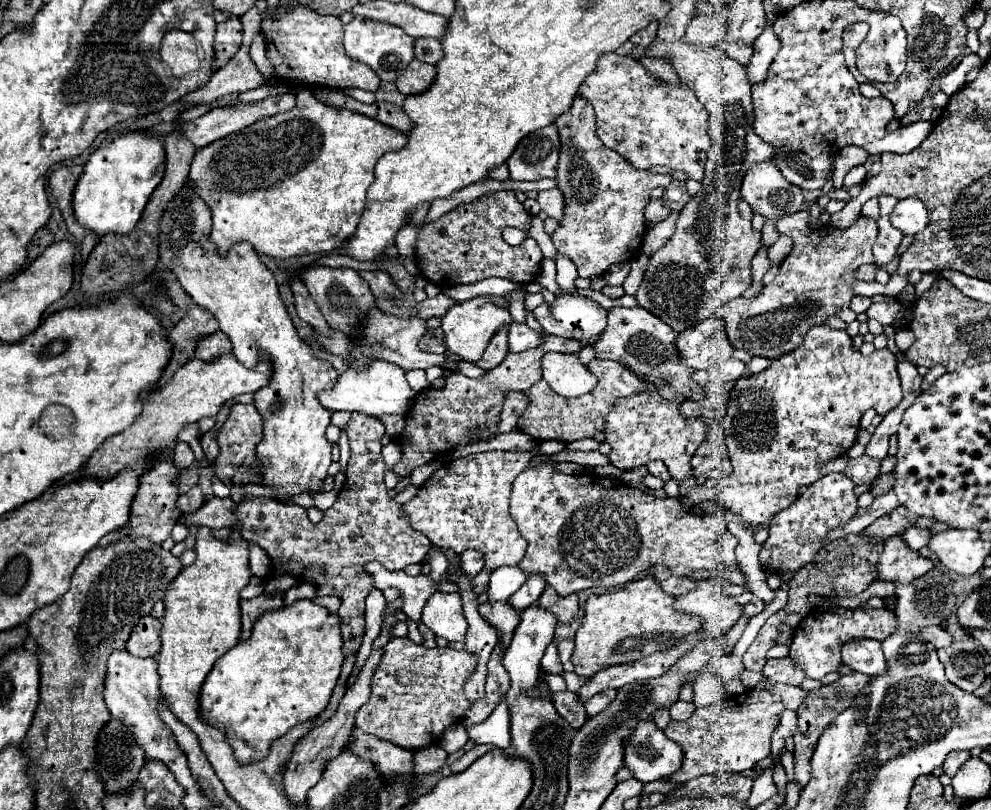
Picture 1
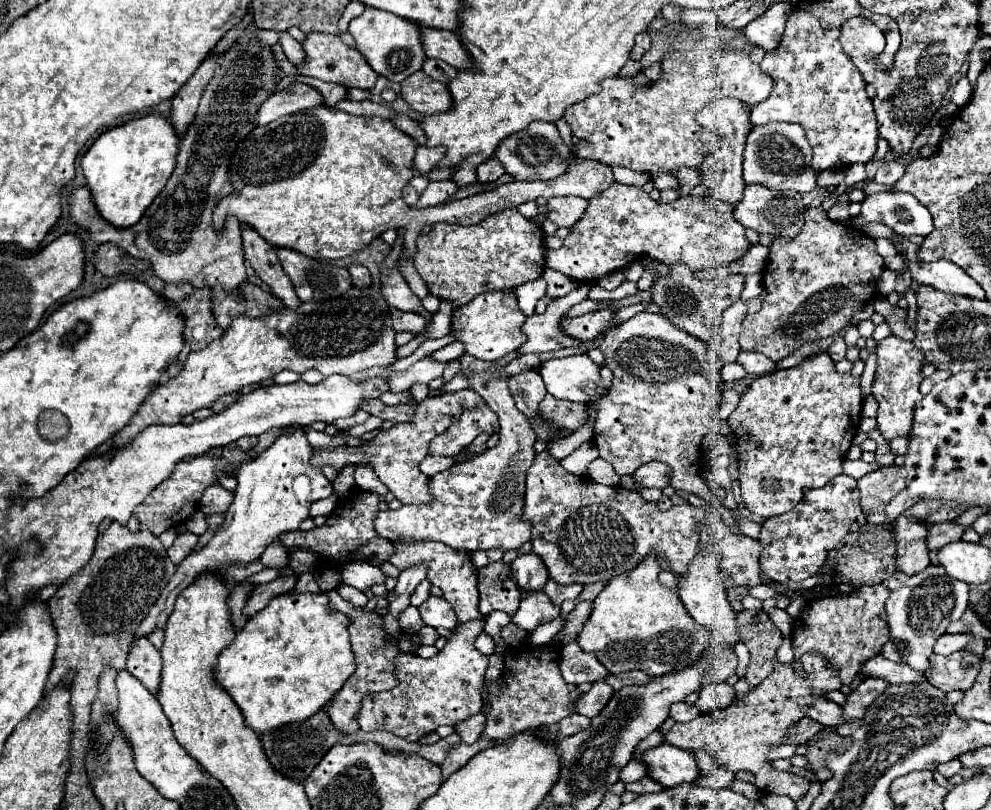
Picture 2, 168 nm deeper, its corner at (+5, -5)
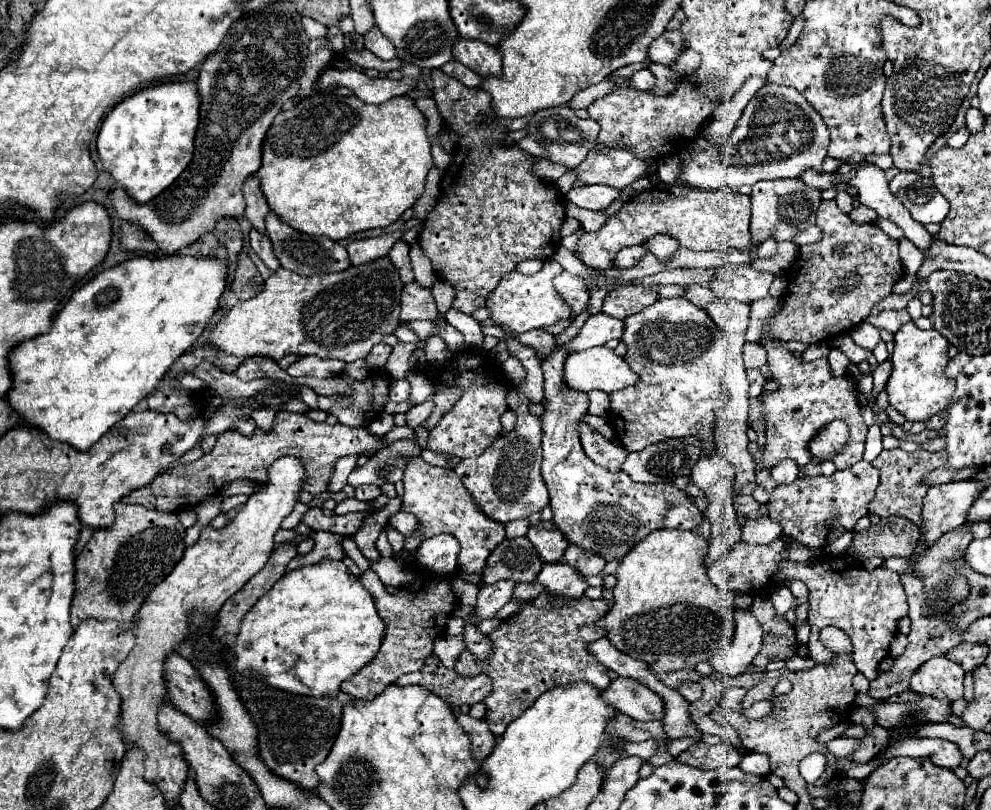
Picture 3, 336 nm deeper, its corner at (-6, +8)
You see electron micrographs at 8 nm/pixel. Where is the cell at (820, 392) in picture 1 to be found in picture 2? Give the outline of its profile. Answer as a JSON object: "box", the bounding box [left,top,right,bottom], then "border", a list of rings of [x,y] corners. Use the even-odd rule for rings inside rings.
{"box":[728,351,862,519],"border":[[[828,351],[814,353],[792,369],[766,373],[752,381],[740,395],[738,407],[728,417],[728,425],[734,433],[734,449],[738,451],[738,481],[744,505],[754,515],[768,519],[794,509],[802,499],[804,489],[824,487],[832,477],[840,475],[842,461],[846,459],[860,423],[862,401],[860,377],[854,377],[852,373],[838,373]],[[766,479],[776,481],[778,489],[766,491],[762,485]]]}

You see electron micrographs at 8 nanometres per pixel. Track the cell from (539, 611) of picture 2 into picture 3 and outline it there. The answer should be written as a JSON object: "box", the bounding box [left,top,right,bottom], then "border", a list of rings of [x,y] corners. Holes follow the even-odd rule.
{"box":[537,562,589,604],"border":[[[565,562],[545,564],[537,580],[545,584],[547,592],[555,592],[555,598],[561,598],[561,604],[565,604],[571,596],[583,596],[583,592],[589,588],[585,576],[581,576],[573,566]]]}

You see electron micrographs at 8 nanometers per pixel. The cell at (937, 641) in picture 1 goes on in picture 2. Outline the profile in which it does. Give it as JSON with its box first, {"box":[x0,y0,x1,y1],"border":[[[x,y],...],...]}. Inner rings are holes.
{"box":[934,633,972,655],"border":[[[944,633],[934,643],[934,653],[938,653],[938,655],[950,655],[954,651],[960,651],[960,649],[968,647],[970,641],[972,641],[972,637],[966,637],[966,635],[950,635],[950,633]]]}

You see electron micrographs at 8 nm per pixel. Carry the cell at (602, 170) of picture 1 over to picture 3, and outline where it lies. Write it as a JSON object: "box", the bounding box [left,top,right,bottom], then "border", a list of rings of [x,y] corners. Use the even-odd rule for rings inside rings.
{"box":[579,188,753,270],"border":[[[687,188],[687,194],[683,198],[677,198],[665,190],[647,190],[625,202],[625,206],[613,218],[609,218],[609,222],[599,232],[593,234],[587,232],[579,240],[579,254],[587,266],[605,270],[613,266],[615,254],[621,248],[643,244],[655,234],[673,236],[675,240],[679,240],[681,246],[691,250],[723,252],[727,248],[737,248],[745,252],[753,248],[749,220],[751,220],[749,196],[737,190],[705,192],[697,188]]]}

